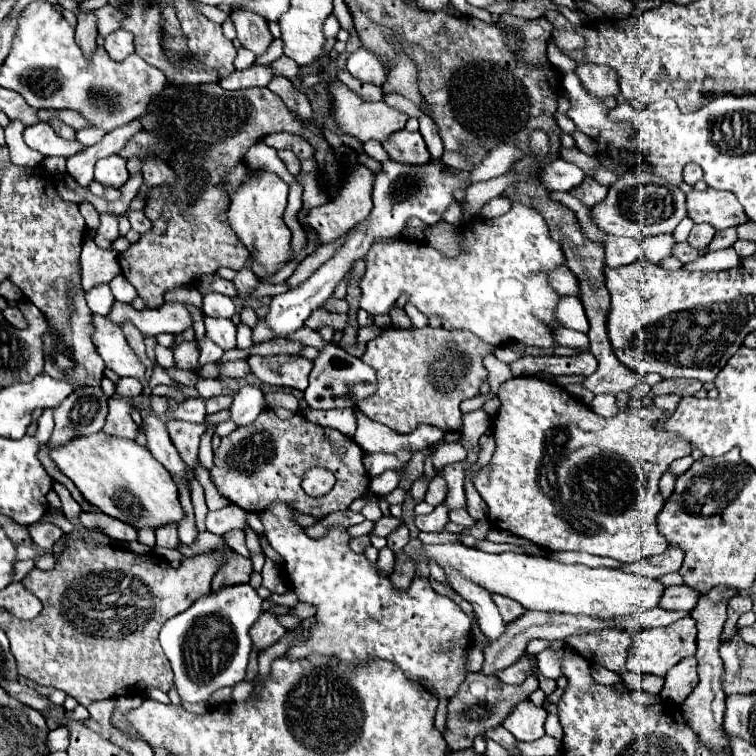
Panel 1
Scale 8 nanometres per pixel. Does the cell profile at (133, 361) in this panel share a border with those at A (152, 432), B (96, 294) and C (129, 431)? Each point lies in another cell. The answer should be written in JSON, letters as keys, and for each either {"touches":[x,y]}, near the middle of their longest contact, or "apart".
{"A":"apart","B":{"touches":[99,314]},"C":"apart"}

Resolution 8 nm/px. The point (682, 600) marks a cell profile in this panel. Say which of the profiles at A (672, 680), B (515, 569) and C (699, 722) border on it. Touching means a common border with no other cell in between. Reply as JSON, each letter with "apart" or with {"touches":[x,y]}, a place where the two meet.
{"A":"apart","B":{"touches":[660,597]},"C":{"touches":[696,603]}}

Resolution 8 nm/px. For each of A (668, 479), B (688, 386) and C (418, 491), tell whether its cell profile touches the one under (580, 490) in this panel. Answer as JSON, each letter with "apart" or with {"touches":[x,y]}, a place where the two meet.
{"A":{"touches":[658,484]},"B":{"touches":[668,394]},"C":"apart"}

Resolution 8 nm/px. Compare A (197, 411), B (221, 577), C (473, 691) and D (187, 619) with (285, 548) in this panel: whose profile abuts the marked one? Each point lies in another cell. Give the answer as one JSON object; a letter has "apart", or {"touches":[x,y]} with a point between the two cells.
{"A":"apart","B":"apart","C":{"touches":[459,685]},"D":"apart"}

